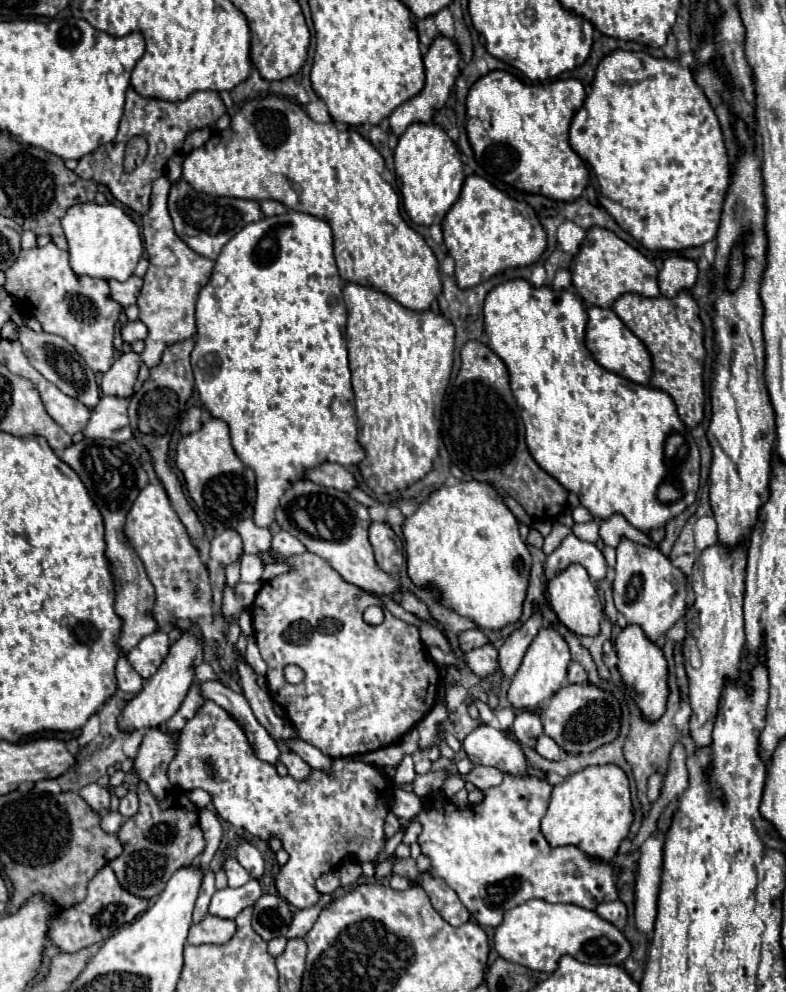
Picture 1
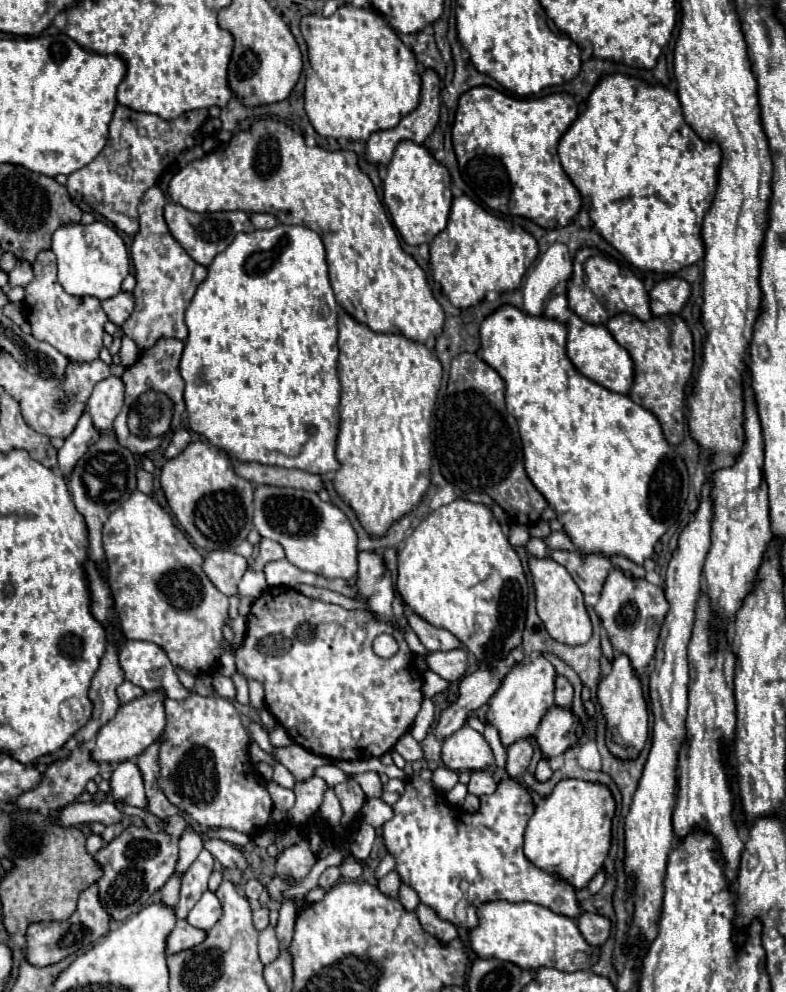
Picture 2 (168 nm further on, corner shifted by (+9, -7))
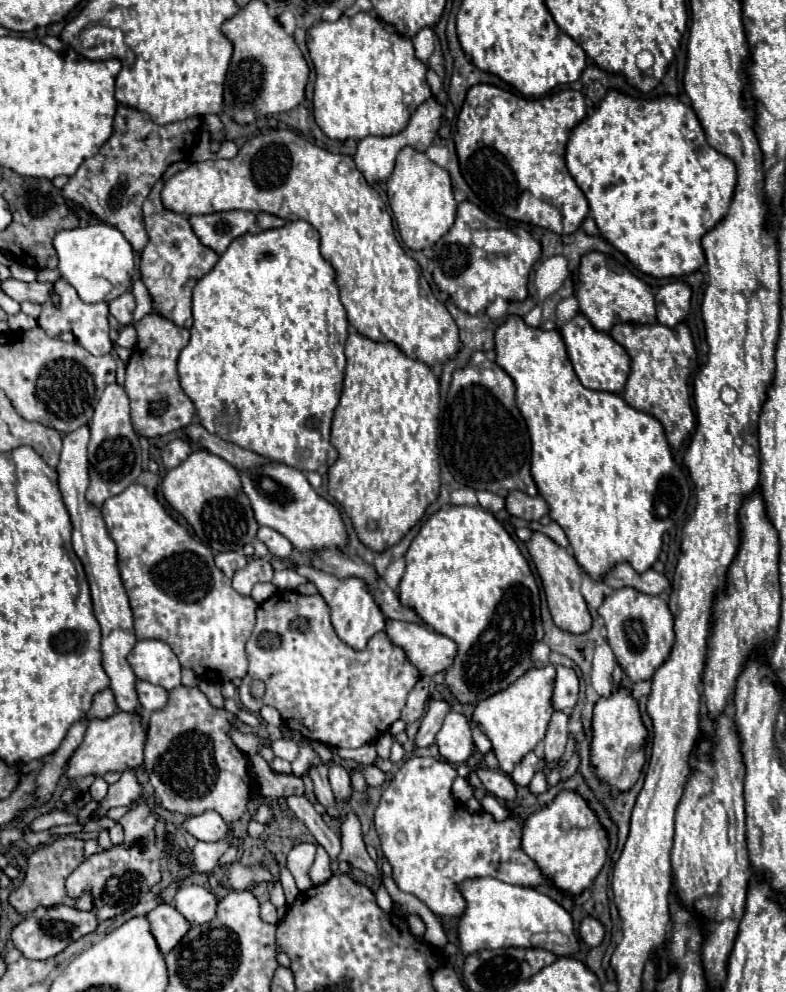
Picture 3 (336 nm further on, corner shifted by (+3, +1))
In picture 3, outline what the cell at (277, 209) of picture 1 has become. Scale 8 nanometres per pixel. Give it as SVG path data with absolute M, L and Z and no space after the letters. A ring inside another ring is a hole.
M258 213L256 215L256 221L258 221L258 227L260 229L276 229L276 227L284 227L284 219L280 217L274 217L274 215L268 215L268 213Z

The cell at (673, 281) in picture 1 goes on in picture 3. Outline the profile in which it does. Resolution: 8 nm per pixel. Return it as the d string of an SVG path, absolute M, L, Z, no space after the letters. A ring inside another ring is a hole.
M674 281L656 293L658 321L666 327L676 327L682 323L690 311L690 287L684 281Z

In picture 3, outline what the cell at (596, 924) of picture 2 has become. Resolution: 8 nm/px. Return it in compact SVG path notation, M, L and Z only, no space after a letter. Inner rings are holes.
M586 917L578 927L578 935L580 935L582 943L586 943L588 947L598 947L602 943L602 937L604 937L604 927L598 919Z

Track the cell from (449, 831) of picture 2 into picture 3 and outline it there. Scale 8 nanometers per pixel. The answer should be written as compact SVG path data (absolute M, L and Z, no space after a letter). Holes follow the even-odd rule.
M410 757L402 763L402 767L392 775L388 781L380 805L374 811L374 829L380 837L382 851L392 865L392 875L398 887L404 893L416 895L422 903L430 907L430 911L438 917L458 917L466 909L464 897L458 893L456 885L464 879L478 879L478 877L492 877L510 885L534 887L546 881L538 865L522 851L520 837L522 837L522 819L506 819L496 823L488 813L468 813L464 805L458 805L451 795L454 779L450 779L452 765L446 761L436 761L434 757Z

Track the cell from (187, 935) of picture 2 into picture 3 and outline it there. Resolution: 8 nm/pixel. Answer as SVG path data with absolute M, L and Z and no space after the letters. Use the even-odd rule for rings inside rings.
M172 905L154 907L146 915L146 919L150 921L150 931L152 931L162 955L166 955L170 949L174 949L178 945L178 941L186 935L186 931L192 927Z

